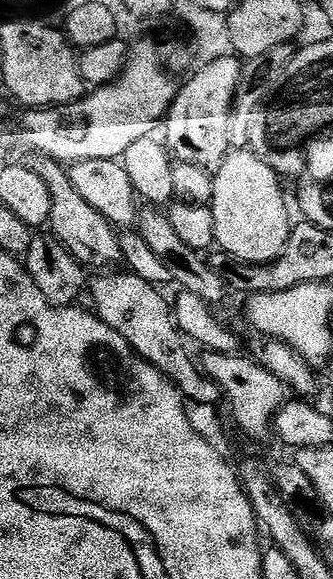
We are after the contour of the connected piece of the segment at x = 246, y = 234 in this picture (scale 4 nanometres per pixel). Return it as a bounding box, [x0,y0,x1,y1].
[209,150,293,265]

